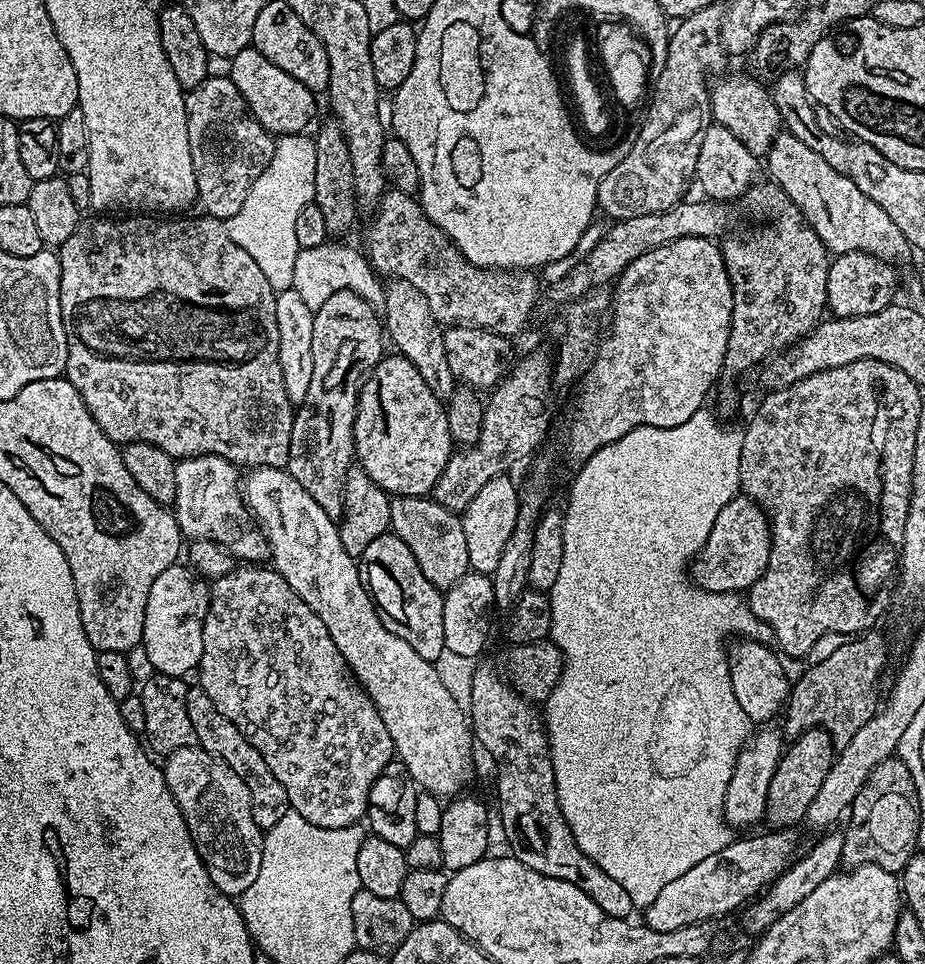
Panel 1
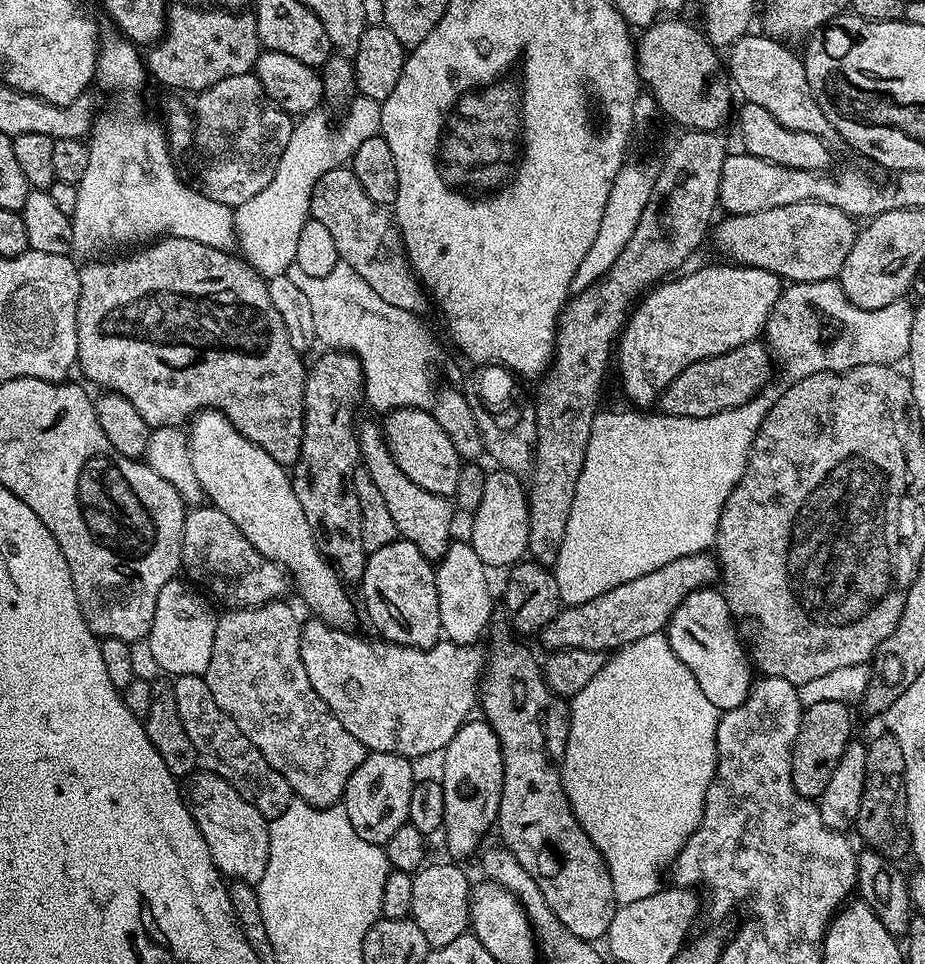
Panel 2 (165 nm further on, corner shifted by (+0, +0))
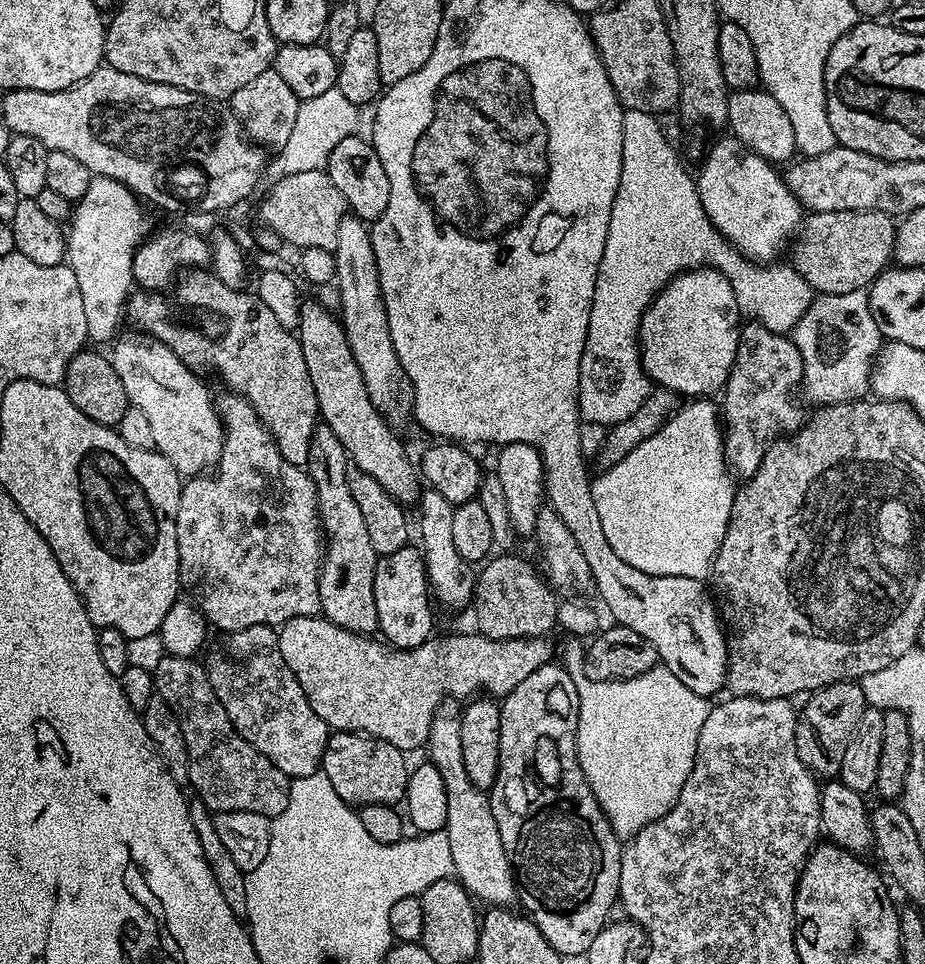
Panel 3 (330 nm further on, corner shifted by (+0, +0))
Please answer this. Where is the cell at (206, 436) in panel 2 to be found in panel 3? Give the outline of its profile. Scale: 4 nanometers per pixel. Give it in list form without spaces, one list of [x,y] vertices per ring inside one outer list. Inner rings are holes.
[[[139,330],[131,331],[128,333],[125,331],[115,337],[111,345],[113,348],[112,352],[110,351],[110,359],[114,370],[118,370],[118,378],[122,378],[122,386],[126,389],[129,405],[142,410],[142,414],[146,414],[146,419],[150,421],[155,451],[161,452],[170,462],[170,466],[174,466],[174,470],[184,478],[199,476],[215,469],[220,462],[224,445],[224,422],[216,411],[214,396],[208,393],[207,386],[196,377],[199,375],[177,358],[174,350],[170,350],[160,340]]]

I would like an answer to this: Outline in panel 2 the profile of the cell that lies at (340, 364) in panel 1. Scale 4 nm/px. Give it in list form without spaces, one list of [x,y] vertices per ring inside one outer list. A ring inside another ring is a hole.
[[[328,350],[324,354],[325,356],[318,357],[316,365],[313,368],[311,365],[306,372],[302,450],[300,460],[294,466],[292,485],[298,494],[298,502],[302,502],[302,514],[306,514],[306,522],[310,522],[310,530],[318,537],[320,553],[331,560],[336,571],[340,573],[341,580],[356,586],[364,576],[366,553],[362,546],[362,514],[358,506],[358,498],[350,490],[350,481],[352,471],[358,466],[360,460],[360,444],[356,441],[356,407],[362,404],[363,366],[359,358],[350,351]]]

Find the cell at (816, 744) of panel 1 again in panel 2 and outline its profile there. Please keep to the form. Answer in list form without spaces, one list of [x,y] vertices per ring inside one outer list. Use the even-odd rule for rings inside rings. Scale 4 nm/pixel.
[[[819,702],[805,707],[800,714],[798,734],[792,743],[792,777],[794,790],[808,800],[816,800],[826,790],[838,766],[838,758],[853,739],[852,712],[845,702]]]

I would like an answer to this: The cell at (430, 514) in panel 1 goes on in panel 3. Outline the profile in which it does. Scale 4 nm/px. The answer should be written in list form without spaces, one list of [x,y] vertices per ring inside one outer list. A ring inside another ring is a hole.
[[[301,303],[298,339],[302,346],[302,358],[306,358],[306,370],[310,373],[310,382],[314,382],[314,394],[320,407],[319,419],[330,430],[334,430],[334,438],[342,442],[348,459],[355,468],[366,470],[366,474],[370,474],[370,478],[374,478],[378,486],[382,486],[382,490],[386,490],[386,494],[390,494],[390,498],[397,500],[400,505],[415,505],[422,491],[422,480],[418,475],[417,465],[408,457],[403,442],[392,433],[390,428],[392,426],[384,413],[377,410],[374,402],[370,402],[362,370],[358,370],[358,362],[354,362],[354,350],[350,350],[350,342],[346,338],[341,321],[335,315],[332,317],[320,304]]]

